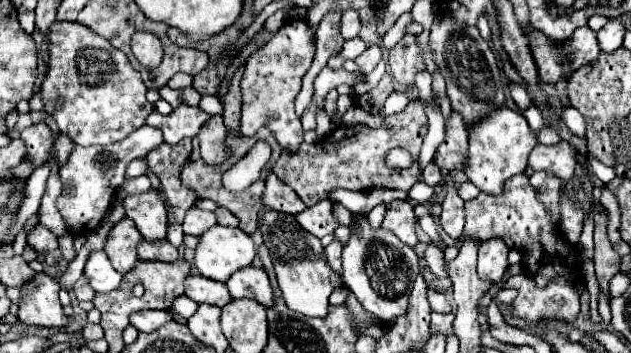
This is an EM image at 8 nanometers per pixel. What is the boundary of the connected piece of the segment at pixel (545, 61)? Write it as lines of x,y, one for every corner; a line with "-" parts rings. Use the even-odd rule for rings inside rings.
530,25
522,29
534,55
538,77
548,85
556,85
558,79
562,79
566,73
588,65
600,55
596,33
590,27
580,27
566,43
552,43
552,45
548,43
546,35
542,35
542,31

